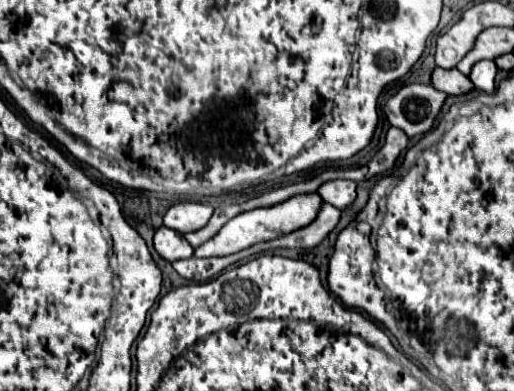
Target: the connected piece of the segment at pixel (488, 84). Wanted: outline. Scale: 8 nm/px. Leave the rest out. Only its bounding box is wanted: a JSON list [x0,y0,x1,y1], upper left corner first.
[468,59,498,93]

